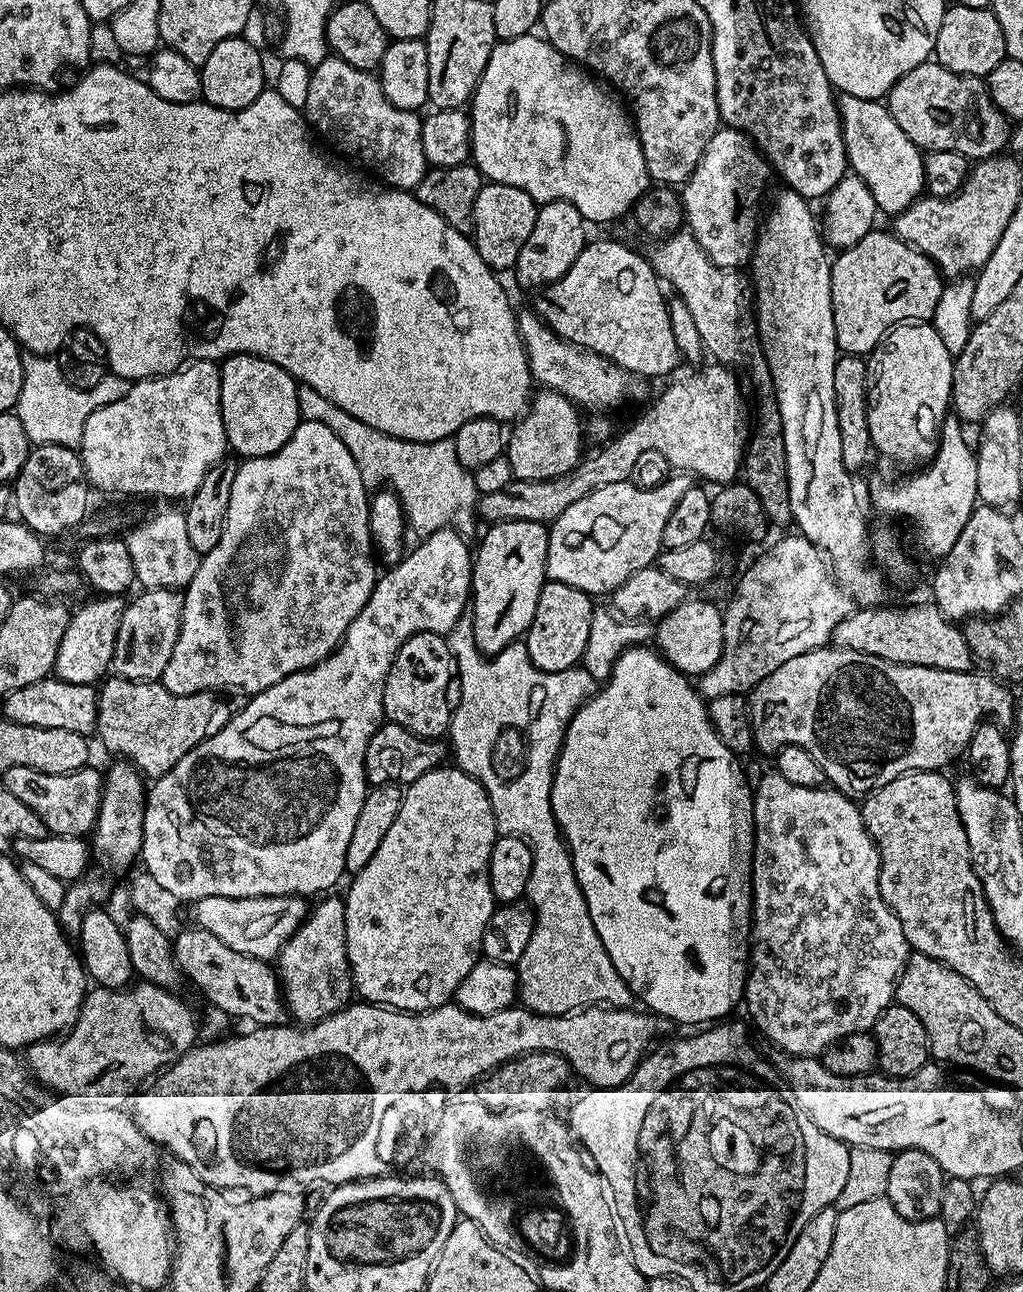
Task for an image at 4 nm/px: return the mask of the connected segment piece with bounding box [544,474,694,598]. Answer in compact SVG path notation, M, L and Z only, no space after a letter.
M672 474L669 480L656 484L653 488L639 488L636 482L611 484L602 486L602 490L594 490L594 494L586 494L586 498L578 498L574 506L570 506L553 520L548 528L548 549L546 550L545 577L554 582L562 582L566 586L574 586L578 590L599 598L603 594L611 594L630 574L643 568L651 568L657 563L662 551L662 530L666 530L666 521L674 506L682 499L682 494L693 487L694 480L688 474Z

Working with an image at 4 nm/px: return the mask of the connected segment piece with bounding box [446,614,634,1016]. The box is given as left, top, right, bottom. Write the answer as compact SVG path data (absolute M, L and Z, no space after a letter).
M465 614L461 616L460 621L456 623L452 631L447 633L448 649L452 651L454 661L454 672L458 677L458 688L460 684L460 701L455 701L454 711L452 714L452 723L450 725L450 737L452 736L452 748L456 751L455 763L468 776L473 776L486 790L490 798L490 806L494 810L496 819L496 831L501 836L520 836L523 840L532 845L532 873L528 879L526 889L527 899L534 909L534 923L532 926L532 937L530 946L526 946L526 954L522 954L518 965L518 1000L523 1007L528 1008L531 1012L537 1012L543 1016L564 1016L567 1012L579 1012L581 1008L589 1006L608 1006L614 1008L627 1008L633 1003L634 997L630 986L614 970L614 962L610 962L610 954L606 954L606 946L602 946L602 938L598 938L598 930L594 930L594 922L590 918L590 910L582 890L578 886L576 871L572 865L572 854L568 850L568 841L564 838L560 826L556 821L556 815L552 809L552 775L556 772L556 759L560 756L560 748L564 744L564 735L568 730L568 723L574 718L574 714L584 705L588 699L597 691L597 681L592 679L589 672L583 666L567 668L561 672L544 672L538 666L532 664L532 659L528 653L528 645L524 642L517 642L506 646L498 655L491 658L484 655L478 650L474 642L474 630L472 629L472 617Z

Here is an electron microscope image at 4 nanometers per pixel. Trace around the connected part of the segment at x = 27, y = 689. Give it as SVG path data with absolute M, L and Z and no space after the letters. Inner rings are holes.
M49 678L14 690L2 701L2 708L4 708L3 719L13 720L15 724L50 730L70 730L74 734L82 734L88 738L96 732L98 692L91 684L75 684Z

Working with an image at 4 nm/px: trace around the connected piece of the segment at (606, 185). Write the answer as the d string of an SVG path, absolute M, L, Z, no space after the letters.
M529 34L522 38L499 41L496 47L492 49L490 58L486 62L486 70L482 74L476 92L470 101L470 119L472 121L471 159L480 169L481 177L493 184L518 186L518 190L526 190L526 194L530 194L530 198L537 202L568 200L583 214L585 221L591 223L593 220L596 224L608 224L611 220L626 215L627 212L629 215L635 209L637 200L648 191L650 177L646 170L646 158L642 150L640 135L636 132L633 117L630 115L629 109L619 99L616 101L607 90L609 91L591 71L585 70L581 65L569 60L568 57L562 55L556 47L539 35Z

